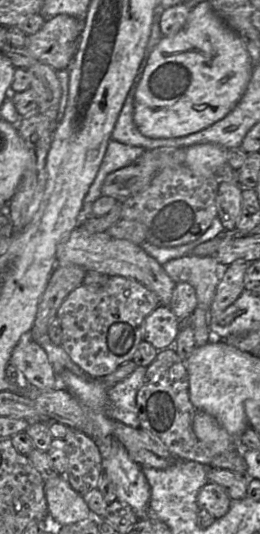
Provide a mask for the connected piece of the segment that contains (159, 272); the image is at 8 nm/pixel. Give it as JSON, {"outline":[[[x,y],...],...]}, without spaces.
{"outline":[[[80,227],[70,232],[58,245],[56,266],[77,265],[87,272],[95,271],[107,276],[131,278],[156,294],[160,304],[169,306],[176,283],[167,275],[163,265],[148,255],[140,245],[113,238],[106,232],[88,233]]]}

